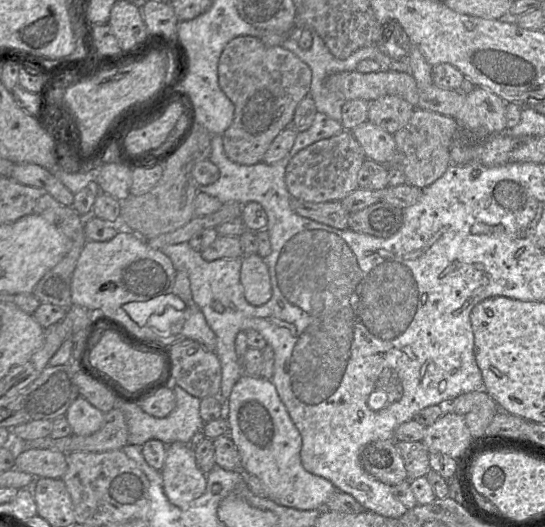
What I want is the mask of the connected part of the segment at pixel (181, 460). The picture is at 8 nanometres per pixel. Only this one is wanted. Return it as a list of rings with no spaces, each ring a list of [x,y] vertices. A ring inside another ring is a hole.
[[[174,442],[167,445],[165,463],[160,472],[167,499],[180,509],[187,509],[206,490],[207,474],[197,466],[189,444]]]

